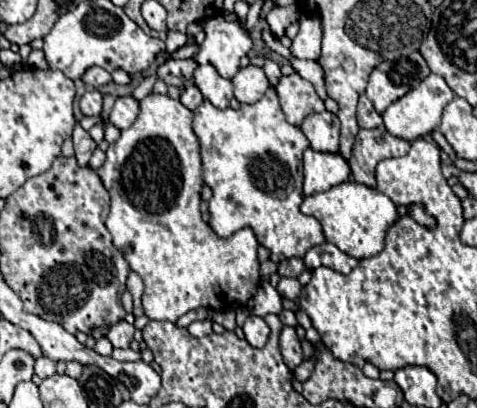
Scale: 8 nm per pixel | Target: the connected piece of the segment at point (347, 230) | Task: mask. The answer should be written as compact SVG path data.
M351 181L335 185L329 191L305 197L301 203L301 211L321 223L327 243L337 245L343 253L355 259L377 255L385 245L383 239L387 229L397 221L397 207L387 195Z

